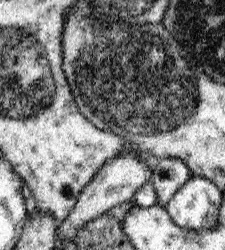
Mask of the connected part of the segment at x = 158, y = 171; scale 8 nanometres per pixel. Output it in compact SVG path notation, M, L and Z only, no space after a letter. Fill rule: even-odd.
M158 158L153 168L152 181L157 194L156 202L165 206L192 175L187 165L176 158Z

